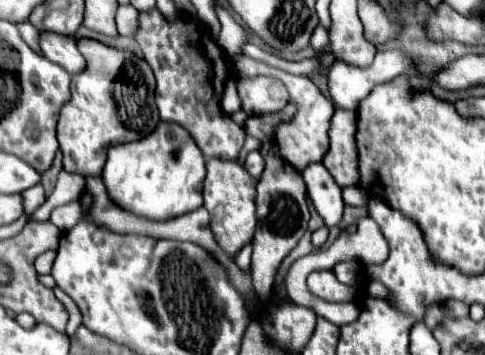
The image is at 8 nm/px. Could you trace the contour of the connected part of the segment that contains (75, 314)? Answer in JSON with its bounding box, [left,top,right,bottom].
[53,287,82,336]

